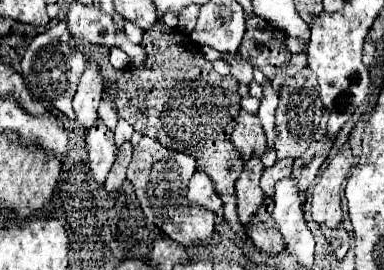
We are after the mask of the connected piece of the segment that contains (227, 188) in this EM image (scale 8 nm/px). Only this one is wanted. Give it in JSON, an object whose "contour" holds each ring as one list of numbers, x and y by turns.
{"contour":[[159,20,151,30,143,32,141,46,147,54,147,60,143,66,127,66,123,76,117,80,117,98,115,104,131,104,131,124,137,132,155,138,163,146,171,150,183,150,191,156,197,158,197,170,205,172,211,176,215,182,215,190,223,200,223,210,225,210,225,220,231,224,231,228,245,236,245,228,239,224,237,210,235,210,235,180,241,174,243,168,243,158,235,150,231,142,231,132,235,126,235,118,241,110,239,102,241,96,237,92,239,82,233,76,221,76,213,70,211,62,203,58,199,48,191,42,189,36,185,36,183,30,179,28,169,28,161,24]]}

